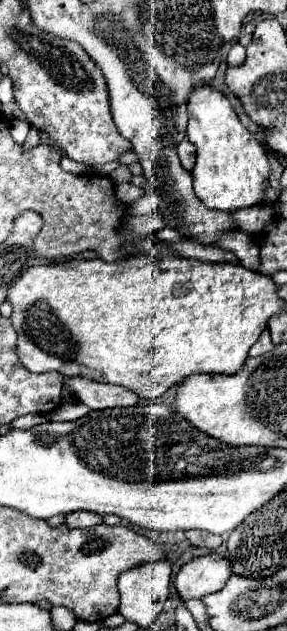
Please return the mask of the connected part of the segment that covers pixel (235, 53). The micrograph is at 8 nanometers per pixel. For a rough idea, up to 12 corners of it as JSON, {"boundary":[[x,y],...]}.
{"boundary":[[236,43],[228,53],[228,65],[242,65],[246,49]]}

